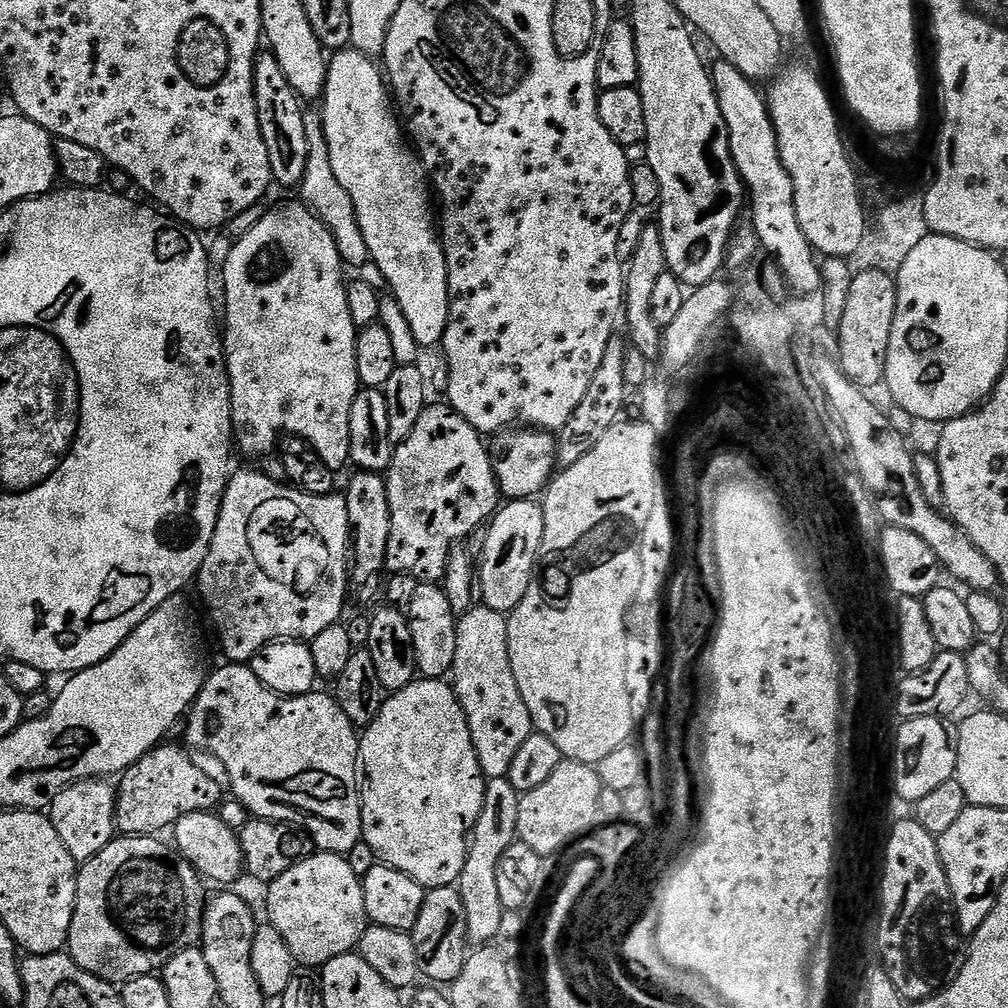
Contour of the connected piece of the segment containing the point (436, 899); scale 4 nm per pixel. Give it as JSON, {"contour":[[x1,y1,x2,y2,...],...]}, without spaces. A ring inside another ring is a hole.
{"contour":[[459,887,427,889,422,914,418,914,418,922,414,922,410,935,414,950,418,950,421,977,438,986,448,986,456,981,470,955,466,906,462,906]]}

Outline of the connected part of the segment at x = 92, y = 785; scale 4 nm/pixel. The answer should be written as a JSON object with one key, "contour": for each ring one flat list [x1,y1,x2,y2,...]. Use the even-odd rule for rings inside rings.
{"contour":[[107,779,80,780,71,784,58,798,54,798,50,809,50,819,54,830,58,830,58,838,66,842,66,850,78,862,94,858,117,835,116,827,116,793]]}

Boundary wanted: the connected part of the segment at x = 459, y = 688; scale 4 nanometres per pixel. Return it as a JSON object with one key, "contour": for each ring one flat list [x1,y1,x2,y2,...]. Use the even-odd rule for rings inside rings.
{"contour":[[473,606,464,616,459,617,457,649,454,652,454,666,450,676,456,697,467,716,471,730,471,740,479,756,479,764,487,779,505,779,518,754,519,747,532,735,534,729,526,704,522,701,521,691,514,679,513,666,509,656,509,628,505,613,495,612,483,606]]}

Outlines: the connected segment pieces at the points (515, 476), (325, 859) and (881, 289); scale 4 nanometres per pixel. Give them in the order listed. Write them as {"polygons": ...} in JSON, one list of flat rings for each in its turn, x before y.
{"polygons":[[[527,426,515,430,505,430,495,437,496,445,490,448,492,469,496,475,496,484,500,488,501,497,508,500,526,500,536,498,547,489,554,473,557,471,557,437,548,430,533,430]],[[317,851,302,862,290,866,286,874,282,874,267,885,266,892,268,892,267,919,276,927,278,934,286,938,286,946,290,946,290,954,297,965,308,970,320,970,326,962,359,949,362,934,370,923,366,914,364,885,361,876,350,868,350,862,341,853]],[[866,270,855,275,850,282,849,297,843,311,838,363,845,376,858,387,872,390,884,378,886,350,890,346,890,326,894,326,894,310,898,302,896,282,893,273,882,270]]]}

